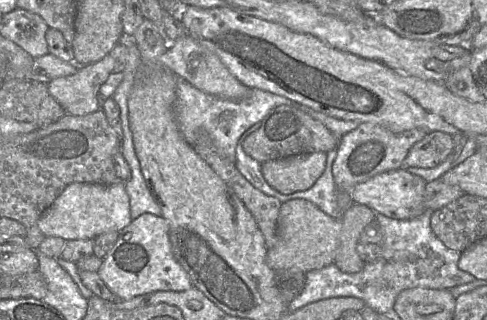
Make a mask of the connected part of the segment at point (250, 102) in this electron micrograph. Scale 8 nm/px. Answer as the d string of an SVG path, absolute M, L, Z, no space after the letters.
M178 77L176 84L174 113L179 130L190 145L193 146L196 143L196 131L198 129L203 129L208 134L215 149L222 156L236 164L236 146L239 138L251 126L260 123L270 110L280 105L292 106L307 113L312 118L320 121L339 139L354 130L360 124L355 120L341 120L331 117L284 96L257 88L251 89L250 94L245 99L229 100L219 98L197 89L181 77Z

